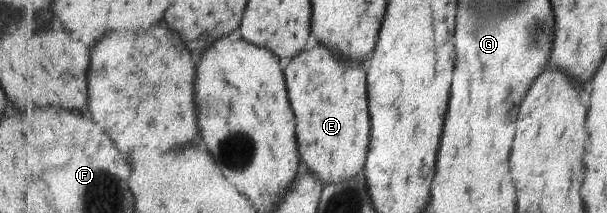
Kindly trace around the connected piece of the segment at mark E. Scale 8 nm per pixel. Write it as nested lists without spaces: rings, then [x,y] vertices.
[[[316,46],[310,52],[292,58],[286,68],[290,102],[298,118],[298,144],[302,160],[316,178],[326,184],[338,184],[364,170],[370,148],[370,112],[366,92],[366,72],[362,66],[346,64],[338,52]]]

